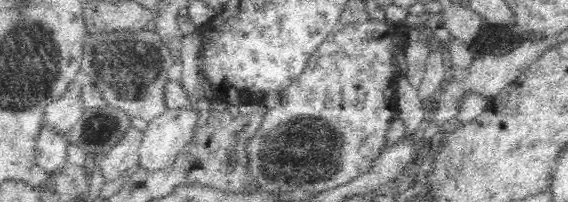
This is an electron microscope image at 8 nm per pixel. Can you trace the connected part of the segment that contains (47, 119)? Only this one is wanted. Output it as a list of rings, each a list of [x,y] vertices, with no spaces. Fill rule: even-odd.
[[[80,76],[77,81],[73,81],[60,101],[53,101],[45,108],[42,126],[48,126],[50,130],[55,130],[56,134],[70,137],[72,127],[83,113],[80,90],[84,80],[86,79]]]

